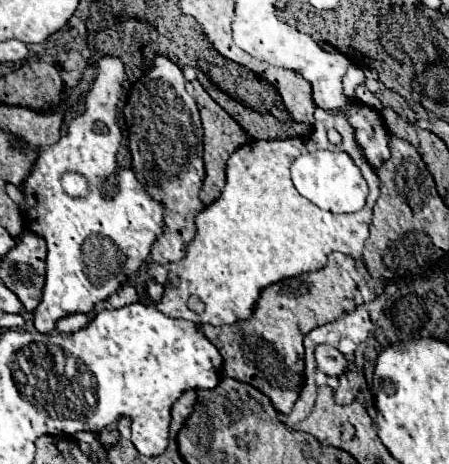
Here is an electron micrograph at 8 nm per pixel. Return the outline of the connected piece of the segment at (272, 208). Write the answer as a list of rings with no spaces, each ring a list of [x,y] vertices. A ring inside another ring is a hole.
[[[316,107],[314,131],[326,129],[324,121],[326,125],[332,123],[332,127],[342,135],[342,143],[339,145],[330,143],[326,132],[324,147],[320,147],[318,139],[310,137],[314,135],[312,132],[307,140],[252,141],[238,147],[230,155],[226,163],[226,187],[214,203],[196,215],[198,231],[194,241],[188,245],[186,257],[166,265],[150,263],[148,267],[148,275],[166,287],[162,301],[154,305],[158,311],[168,317],[186,319],[192,323],[230,325],[248,319],[254,313],[254,303],[258,301],[258,295],[264,287],[278,283],[280,279],[296,277],[304,271],[322,269],[332,251],[348,253],[360,259],[364,241],[370,235],[368,227],[372,221],[372,207],[380,195],[378,177],[370,163],[366,163],[362,147],[354,143],[354,127],[350,127],[346,115],[342,115],[342,111],[334,111],[334,117],[330,115],[332,113]],[[304,145],[307,145],[309,151],[338,150],[352,155],[370,187],[370,195],[362,211],[352,215],[322,211],[296,191],[290,179],[290,165],[298,155],[302,155]],[[170,273],[176,273],[180,279],[176,287],[168,283]],[[190,295],[196,295],[206,305],[202,315],[196,315],[188,309],[186,301]]]

